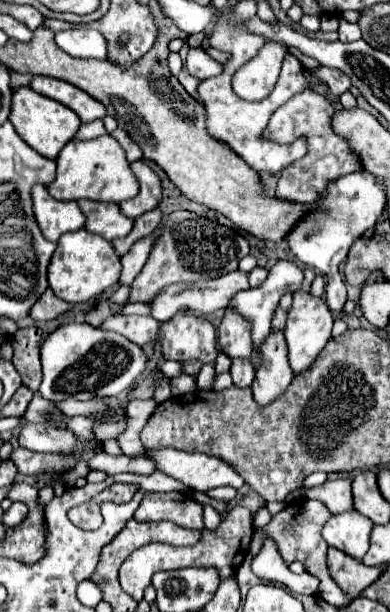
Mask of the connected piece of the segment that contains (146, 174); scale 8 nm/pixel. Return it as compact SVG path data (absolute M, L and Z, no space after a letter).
M135 161L131 165L131 169L139 179L141 191L139 191L137 197L119 203L119 207L129 219L137 219L139 215L143 215L143 213L147 213L147 211L151 211L159 205L159 201L163 197L163 191L161 191L159 175L145 161Z

